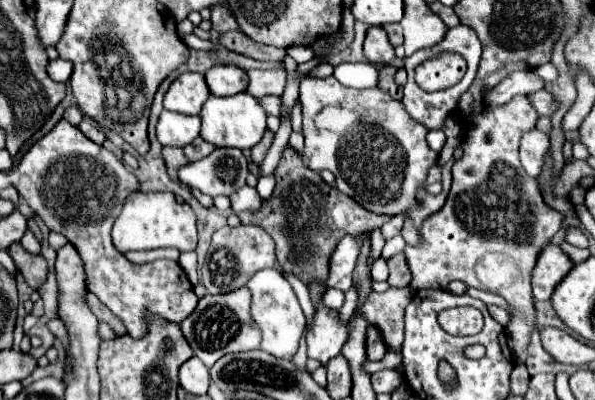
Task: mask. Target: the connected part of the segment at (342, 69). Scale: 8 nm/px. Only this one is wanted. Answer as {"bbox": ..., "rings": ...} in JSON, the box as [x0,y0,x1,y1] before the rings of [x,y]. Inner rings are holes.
{"bbox":[333,61,377,87],"rings":[[[363,61],[363,63],[341,63],[335,67],[333,71],[335,79],[339,79],[343,85],[351,85],[351,87],[377,87],[377,67]]]}

